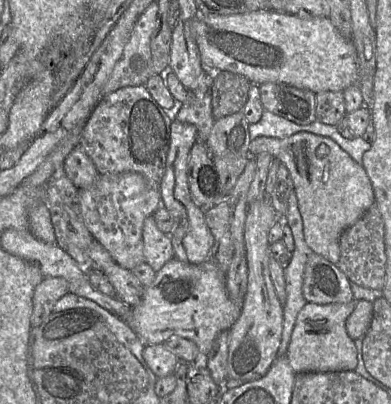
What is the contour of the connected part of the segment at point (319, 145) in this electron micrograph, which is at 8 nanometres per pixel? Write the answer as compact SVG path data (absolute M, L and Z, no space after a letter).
M299 132L283 139L259 136L250 141L248 153L252 155L268 153L288 169L293 180L307 245L311 252L319 254L331 263L336 264L340 258L340 235L345 229L356 223L375 203L371 181L362 165L355 162L332 139L308 132Z

